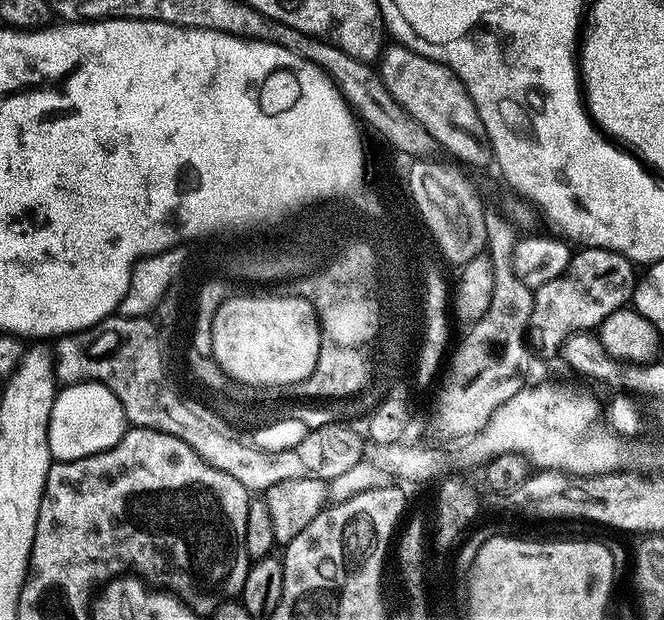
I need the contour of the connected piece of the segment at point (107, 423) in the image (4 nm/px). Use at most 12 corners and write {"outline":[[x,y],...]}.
{"outline":[[107,383],[57,391],[48,444],[56,462],[110,450],[128,431]]}

